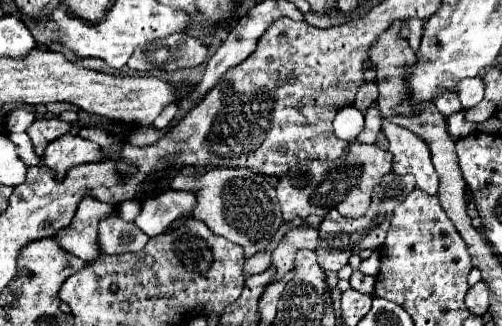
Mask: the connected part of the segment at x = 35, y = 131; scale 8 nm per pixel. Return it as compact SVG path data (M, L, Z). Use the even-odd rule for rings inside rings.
M44 118L44 120L36 120L30 126L30 130L26 130L26 132L30 134L34 150L38 152L38 156L42 156L46 144L52 142L52 140L56 140L56 138L60 138L62 134L70 132L70 128L72 128L70 122L62 122L58 118L50 118L50 120Z

